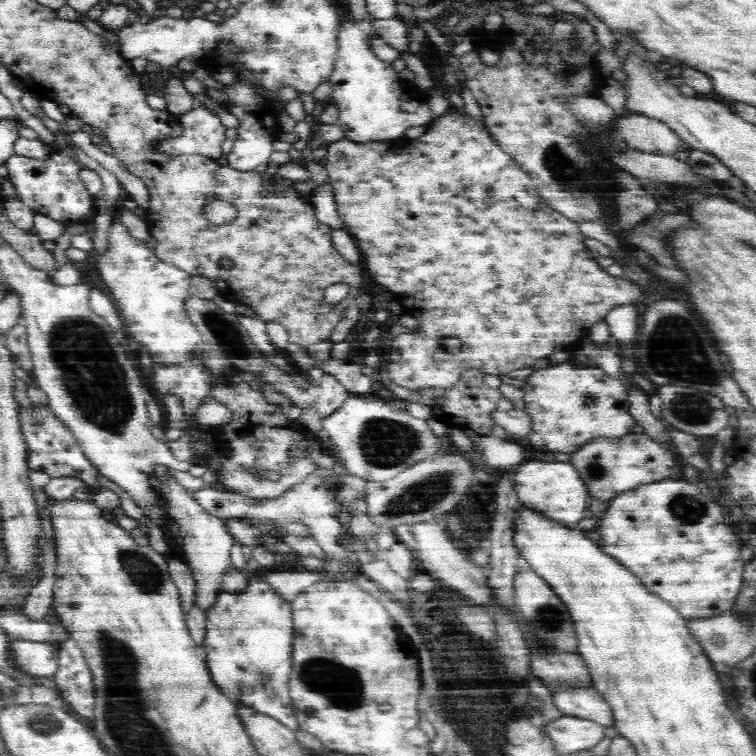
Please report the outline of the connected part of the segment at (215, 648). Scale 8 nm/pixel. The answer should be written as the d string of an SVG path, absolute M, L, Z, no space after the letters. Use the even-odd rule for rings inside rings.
M250 579L248 586L237 592L236 594L230 594L229 592L222 592L219 599L210 608L205 611L206 616L206 640L204 640L204 648L208 652L207 668L212 672L211 678L215 682L215 685L220 688L220 691L230 697L238 705L252 706L252 709L256 709L256 712L263 713L266 716L270 716L282 723L282 725L288 726L288 729L292 730L292 733L296 734L299 730L299 723L292 710L292 698L289 696L289 676L292 668L292 642L294 640L293 618L291 603L284 600L273 588L270 583L264 579Z

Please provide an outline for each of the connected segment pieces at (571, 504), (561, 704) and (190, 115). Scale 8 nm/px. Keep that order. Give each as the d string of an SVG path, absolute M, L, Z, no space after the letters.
M525 460L513 472L512 488L521 506L538 511L552 522L574 525L584 521L584 512L588 509L588 489L570 462Z
M555 689L554 705L563 715L583 717L602 725L604 729L615 726L612 710L596 689Z
M196 107L179 115L183 133L175 139L158 140L158 151L167 156L204 155L212 159L220 158L222 144L226 140L226 127L220 118L206 107Z

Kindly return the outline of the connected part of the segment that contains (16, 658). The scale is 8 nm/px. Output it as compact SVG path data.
M12 639L9 642L9 658L12 666L27 677L41 677L49 683L58 670L57 644Z

